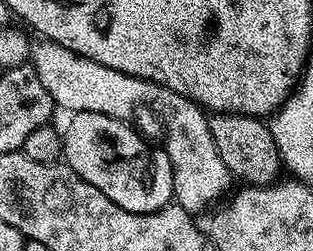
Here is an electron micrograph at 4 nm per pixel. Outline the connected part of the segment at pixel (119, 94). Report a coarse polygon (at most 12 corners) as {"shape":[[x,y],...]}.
{"shape":[[39,40],[30,63],[68,113],[146,125],[157,107],[173,198],[197,214],[231,173],[207,114],[163,85]]}

